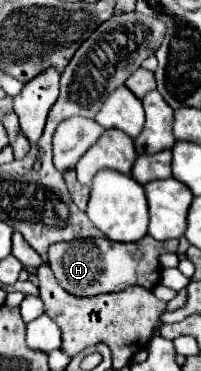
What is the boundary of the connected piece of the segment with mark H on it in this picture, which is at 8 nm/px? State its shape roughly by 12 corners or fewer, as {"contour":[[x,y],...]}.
{"contour":[[90,238],[50,246],[74,296],[152,290],[178,240]]}

